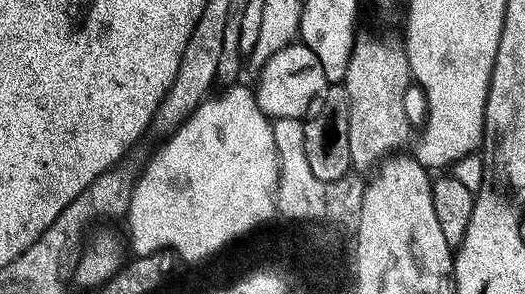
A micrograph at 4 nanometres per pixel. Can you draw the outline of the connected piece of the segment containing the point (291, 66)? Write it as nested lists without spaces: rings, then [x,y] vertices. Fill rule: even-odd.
[[[293,42],[278,50],[258,73],[258,79],[260,81],[254,84],[256,101],[264,115],[273,121],[307,117],[310,112],[308,107],[321,99],[324,89],[329,85],[314,50],[302,42]]]

